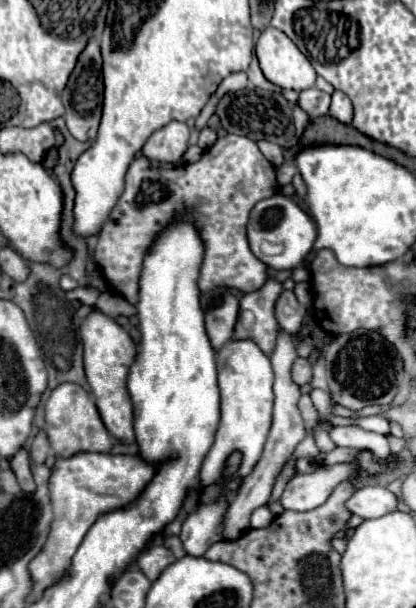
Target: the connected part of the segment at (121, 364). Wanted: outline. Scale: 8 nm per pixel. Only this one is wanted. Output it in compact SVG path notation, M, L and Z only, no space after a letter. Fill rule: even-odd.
M93 310L81 324L81 340L83 340L83 366L85 376L89 380L91 392L95 396L97 410L109 430L111 436L115 436L121 444L135 442L133 434L133 406L131 398L127 394L125 382L129 374L129 366L133 364L137 356L137 344L131 340L129 332L121 328L113 318L101 314L99 310Z

